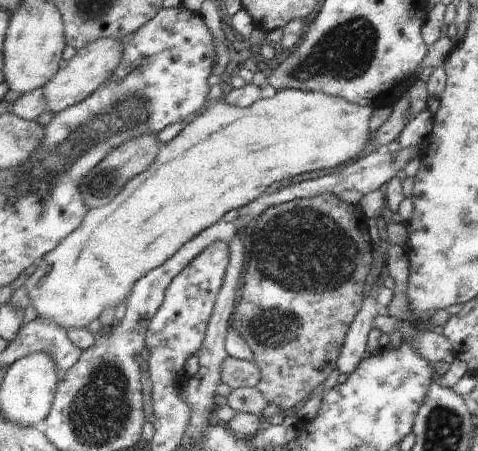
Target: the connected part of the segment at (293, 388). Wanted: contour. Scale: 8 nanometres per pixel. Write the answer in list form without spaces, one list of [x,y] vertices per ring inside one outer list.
[[[327,194],[283,203],[281,207],[269,207],[269,211],[265,211],[255,223],[253,247],[250,250],[246,273],[242,277],[243,286],[241,287],[231,326],[237,329],[237,333],[241,333],[245,337],[245,341],[249,343],[249,347],[253,350],[255,362],[259,365],[262,373],[258,388],[269,403],[279,406],[279,413],[281,414],[286,415],[307,403],[307,400],[311,399],[311,395],[315,395],[315,391],[319,391],[319,387],[329,379],[329,375],[335,369],[338,370],[338,359],[339,355],[342,354],[347,334],[350,333],[351,326],[361,313],[363,305],[365,305],[363,303],[365,301],[365,285],[367,285],[367,279],[369,279],[369,273],[371,273],[371,267],[373,267],[373,255],[371,255],[373,253],[373,243],[371,243],[371,237],[369,237],[367,218],[358,204],[349,204],[341,201],[335,194]]]

